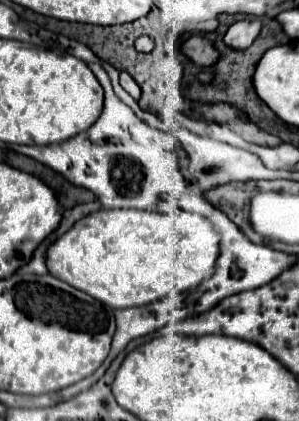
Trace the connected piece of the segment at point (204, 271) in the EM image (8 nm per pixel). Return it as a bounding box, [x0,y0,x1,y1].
[49,209,221,309]

